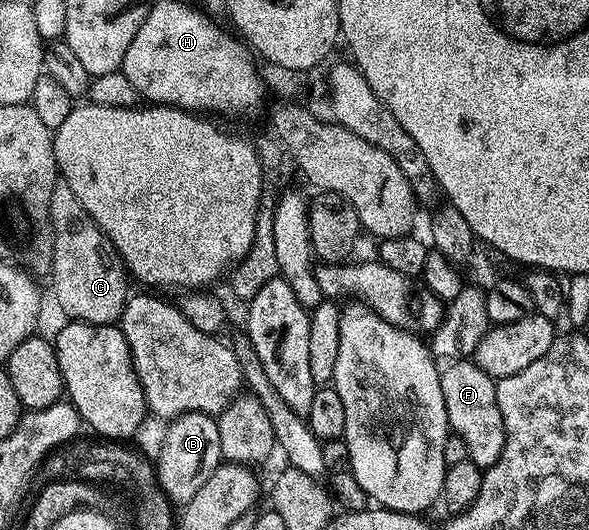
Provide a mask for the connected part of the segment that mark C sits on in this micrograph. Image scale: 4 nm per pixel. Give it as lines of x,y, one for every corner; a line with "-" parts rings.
62,181
56,182
49,205
45,208
46,214
51,214
49,226
51,229
51,287
55,290
55,299
59,302
61,310
67,314
66,318
80,323
97,323
100,325
111,325
123,314
123,307
127,304
129,290
127,291
127,279
129,272
123,266
123,259
117,253
113,241
105,237
105,233
85,213
81,201
73,194
73,189

